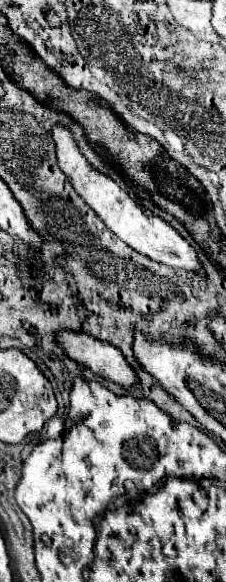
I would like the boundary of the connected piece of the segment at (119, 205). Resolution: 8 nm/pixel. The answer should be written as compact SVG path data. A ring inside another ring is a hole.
M56 123L52 127L52 139L56 145L58 167L70 177L70 181L74 183L74 189L100 215L100 219L106 223L106 227L112 233L116 233L134 251L138 251L138 253L142 253L142 255L146 255L158 263L164 263L164 265L174 267L174 269L194 269L198 273L204 273L202 265L196 257L196 251L188 245L188 241L182 239L180 233L176 229L172 229L164 219L160 219L152 211L142 209L126 191L120 189L120 185L114 179L110 179L106 173L92 167L88 163L88 159L82 155L80 147L74 139L74 133L66 125Z

